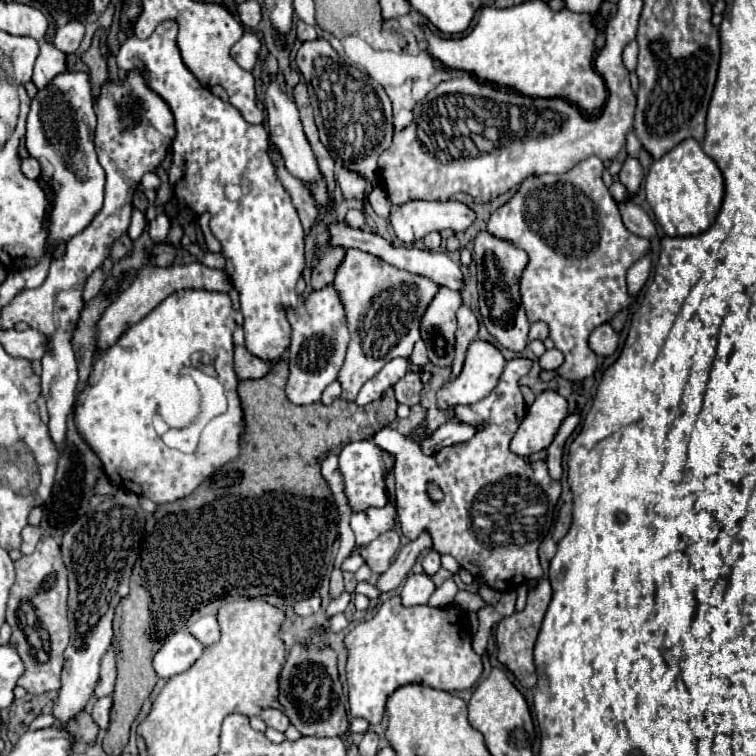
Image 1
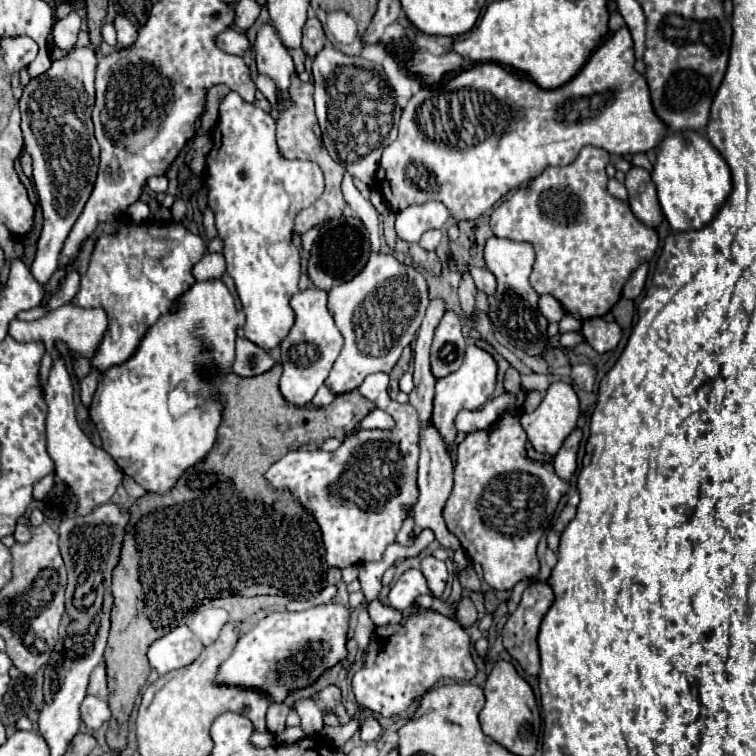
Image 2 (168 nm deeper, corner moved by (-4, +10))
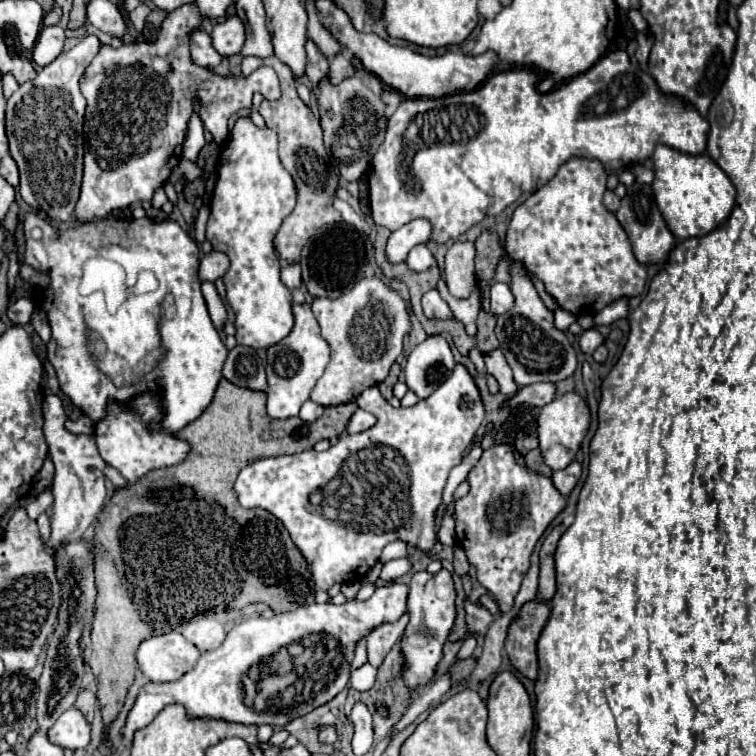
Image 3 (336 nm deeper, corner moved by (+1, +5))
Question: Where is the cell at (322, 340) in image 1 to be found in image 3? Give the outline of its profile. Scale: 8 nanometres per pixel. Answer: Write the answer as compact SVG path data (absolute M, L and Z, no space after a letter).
M309 303L293 305L295 327L293 331L281 339L277 345L267 349L267 415L271 419L287 419L299 413L299 407L309 399L311 389L317 379L323 375L323 369L329 363L329 345L321 337L317 319L313 317Z

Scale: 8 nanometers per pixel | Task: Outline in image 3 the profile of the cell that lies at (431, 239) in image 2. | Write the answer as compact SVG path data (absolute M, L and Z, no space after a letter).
M417 245L417 247L413 247L413 249L409 251L405 263L407 263L409 269L415 271L415 273L421 273L421 271L437 265L437 261L435 261L435 257L431 255L431 251L427 249L427 245Z

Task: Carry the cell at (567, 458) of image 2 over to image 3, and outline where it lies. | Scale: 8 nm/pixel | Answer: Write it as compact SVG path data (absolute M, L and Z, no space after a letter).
M573 461L569 467L553 473L553 485L557 487L557 491L561 495L567 497L573 491L573 487L577 485L579 477L581 477L581 465L577 461Z

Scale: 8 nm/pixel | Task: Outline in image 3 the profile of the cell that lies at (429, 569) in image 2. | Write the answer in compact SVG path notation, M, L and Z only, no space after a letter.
M441 569L439 573L431 575L427 571L419 571L413 575L409 583L409 597L407 597L407 613L409 613L409 623L403 631L401 637L401 655L403 655L403 671L401 679L409 691L429 685L439 661L443 659L443 645L447 637L453 631L457 609L455 609L455 585L453 577L447 569Z

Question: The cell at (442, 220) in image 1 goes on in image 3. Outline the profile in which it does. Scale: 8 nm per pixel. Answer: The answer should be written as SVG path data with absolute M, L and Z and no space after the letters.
M415 219L407 225L403 225L401 229L393 231L387 247L385 247L385 257L389 263L401 263L407 259L407 253L419 245L419 243L427 243L431 237L431 225L425 219Z

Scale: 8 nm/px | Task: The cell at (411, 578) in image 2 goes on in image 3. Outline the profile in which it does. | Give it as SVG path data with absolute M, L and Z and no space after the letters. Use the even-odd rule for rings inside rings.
M389 583L375 589L375 593L367 601L347 601L343 605L335 603L323 603L323 605L305 605L289 613L277 613L271 619L255 617L245 619L237 623L225 637L225 641L211 651L201 653L197 665L193 671L185 673L181 679L171 683L147 683L139 695L137 703L133 703L127 721L121 729L121 737L133 739L137 729L143 729L157 717L161 709L167 705L183 705L189 719L221 719L229 723L241 723L241 725L273 725L273 727L285 727L295 717L303 717L309 711L317 709L319 705L329 703L337 693L343 691L343 687L349 683L349 669L351 661L355 657L355 647L359 639L367 637L375 627L381 623L397 621L407 611L407 595L409 587L403 583ZM311 633L327 633L339 641L339 647L343 649L343 667L319 667L319 669L307 669L305 677L305 705L303 695L291 693L289 697L279 693L271 695L269 701L261 705L261 709L251 709L243 701L239 703L239 675L247 675L251 669L251 659L265 659L275 655L281 647L287 647L293 641L301 641L303 637Z

